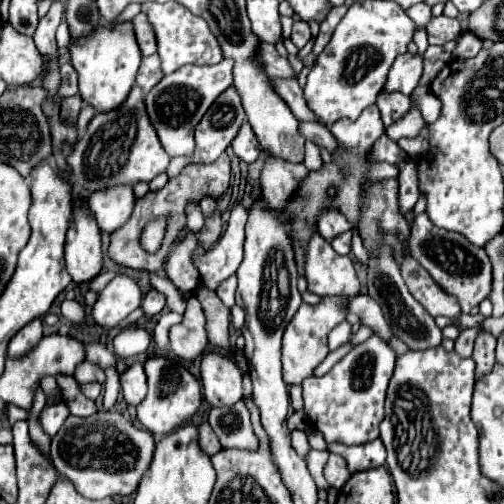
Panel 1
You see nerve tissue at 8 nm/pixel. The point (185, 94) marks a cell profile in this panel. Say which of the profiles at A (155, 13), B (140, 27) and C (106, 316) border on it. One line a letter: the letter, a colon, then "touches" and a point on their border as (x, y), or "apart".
A: touches (194, 64)
B: apart
C: apart

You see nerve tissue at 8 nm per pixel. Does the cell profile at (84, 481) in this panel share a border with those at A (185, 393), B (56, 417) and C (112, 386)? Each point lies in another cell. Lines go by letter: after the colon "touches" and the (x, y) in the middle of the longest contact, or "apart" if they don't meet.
A: touches (146, 429)
B: touches (61, 426)
C: touches (105, 411)

